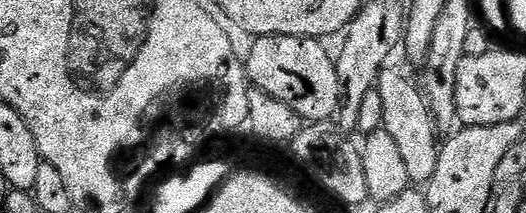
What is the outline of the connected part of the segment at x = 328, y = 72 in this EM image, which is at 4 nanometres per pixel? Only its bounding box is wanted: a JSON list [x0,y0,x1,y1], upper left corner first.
[245,36,341,123]

